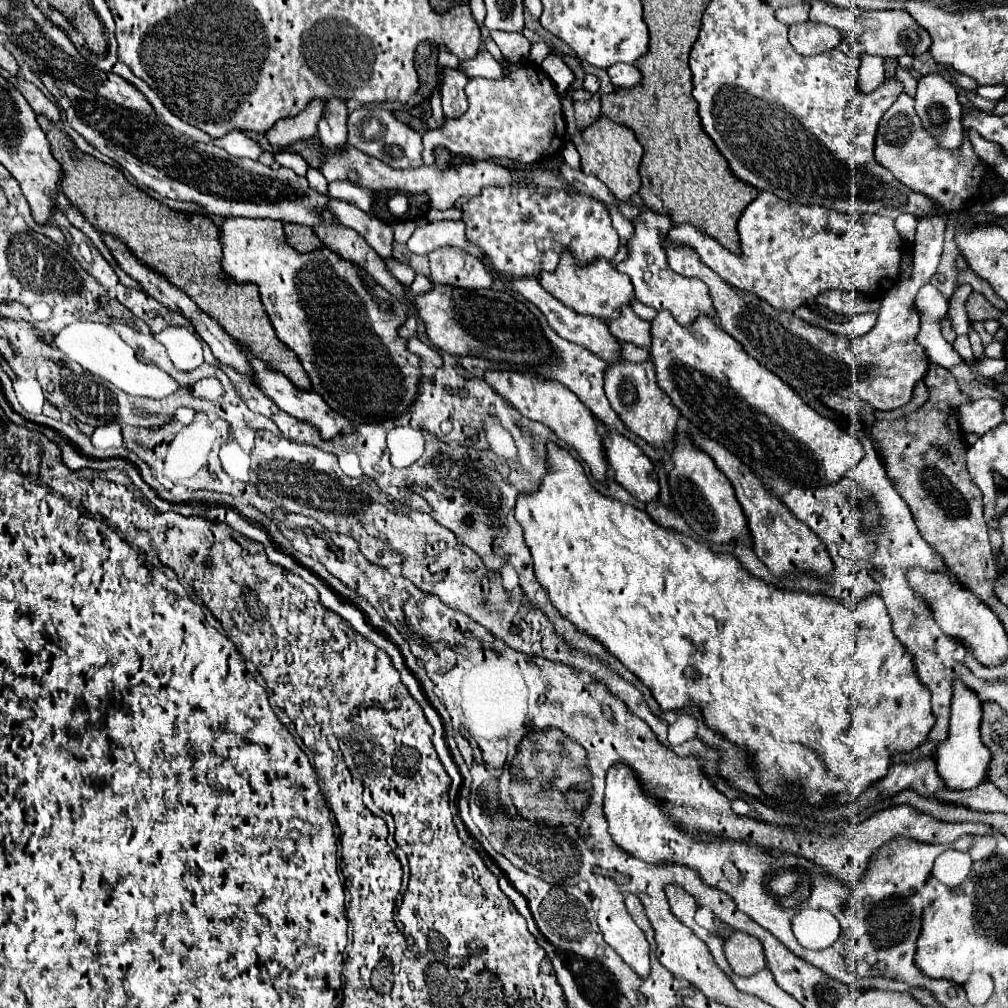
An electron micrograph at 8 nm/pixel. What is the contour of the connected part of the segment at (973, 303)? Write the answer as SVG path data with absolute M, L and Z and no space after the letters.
M971 292L971 296L965 302L965 308L967 308L967 314L979 314L979 320L989 320L989 318L999 320L1001 316L1001 310L993 308L979 292Z

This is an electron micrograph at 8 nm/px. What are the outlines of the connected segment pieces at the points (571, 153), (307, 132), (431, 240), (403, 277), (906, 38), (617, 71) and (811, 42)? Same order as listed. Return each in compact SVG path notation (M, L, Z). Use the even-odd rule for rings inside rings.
M565 142L563 150L561 150L561 156L563 156L563 160L565 160L571 168L579 168L579 152L575 150L573 142Z
M314 99L309 106L289 120L279 120L273 128L269 128L267 140L271 146L289 146L297 140L307 140L317 134L317 122L323 115L323 103L320 99Z
M441 220L441 222L419 226L413 232L413 236L407 240L407 248L413 254L429 254L431 250L447 246L447 244L461 246L463 250L469 250L469 254L481 258L481 254L477 254L477 250L473 250L473 246L465 242L465 226L461 226L461 220L459 222Z
M393 260L393 262L387 262L387 268L391 270L391 274L393 274L401 284L411 286L411 282L413 282L413 278L415 278L415 272L413 272L409 266Z
M867 10L859 16L861 32L859 40L867 54L881 56L881 58L899 58L903 54L909 56L921 56L931 48L931 36L925 28L921 28L905 10Z
M619 62L619 64L613 64L611 68L607 68L609 72L609 78L615 86L621 86L621 88L631 88L631 86L637 86L641 82L641 72L637 66L633 64L625 64L625 62Z
M807 22L807 24L795 24L789 26L789 42L795 48L795 52L803 56L811 54L823 54L827 50L833 50L841 40L841 32L819 22Z

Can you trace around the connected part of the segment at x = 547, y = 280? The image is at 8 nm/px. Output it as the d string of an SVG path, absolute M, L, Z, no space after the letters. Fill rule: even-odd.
M569 254L565 256L565 262L557 266L557 274L541 274L539 278L541 286L553 294L559 302L563 302L567 308L575 310L577 314L595 316L601 320L613 320L619 318L623 306L631 306L635 300L635 290L627 274L619 274L607 260L597 260L593 266L585 266L585 270L577 270L573 262L569 262Z

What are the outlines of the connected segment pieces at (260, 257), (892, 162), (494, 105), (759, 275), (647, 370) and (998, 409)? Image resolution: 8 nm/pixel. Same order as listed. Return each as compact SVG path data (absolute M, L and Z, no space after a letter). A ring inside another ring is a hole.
M225 218L219 226L219 238L223 248L223 272L237 284L257 284L261 302L279 340L297 354L313 382L313 390L321 394L333 410L349 420L357 420L357 424L379 424L403 416L413 406L417 386L423 382L423 372L421 358L407 350L407 340L397 332L407 320L407 310L363 268L343 260L329 248L313 250L307 256L293 250L287 244L283 222L271 218ZM381 300L389 302L391 308L383 312L379 308Z
M905 92L897 98L897 102L887 110L887 114L879 122L875 138L875 160L885 166L907 188L941 204L945 212L961 210L963 206L967 206L979 192L983 176L989 168L975 154L967 134L963 136L963 142L959 146L959 158L955 158L951 150L939 148L937 138L931 136L921 124L921 118L915 112L915 100Z
M533 62L503 64L503 80L471 78L465 86L469 110L455 120L445 120L443 128L423 134L423 164L435 164L435 148L445 146L453 154L463 154L473 160L509 158L533 164L541 158L553 156L565 142L565 120L555 86L545 76L541 66Z
M771 192L759 196L739 218L741 256L727 252L713 238L693 226L675 226L667 232L677 246L693 248L701 262L715 270L731 286L753 292L779 310L793 312L825 290L857 290L883 294L895 282L901 262L901 236L891 218L877 214L843 214L825 206L803 206L777 198Z
M651 360L641 364L625 362L625 366L607 368L605 374L605 394L609 398L611 408L617 412L621 422L637 436L641 436L653 448L667 448L677 438L677 420L679 410L671 404L671 398L659 388L655 378L655 366Z
M979 398L965 402L958 410L960 428L963 432L983 436L1003 422L1003 408L1005 404L995 398Z

